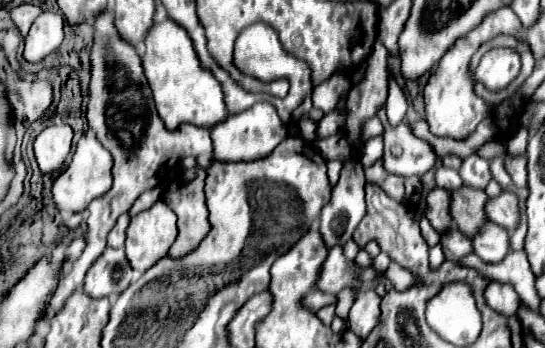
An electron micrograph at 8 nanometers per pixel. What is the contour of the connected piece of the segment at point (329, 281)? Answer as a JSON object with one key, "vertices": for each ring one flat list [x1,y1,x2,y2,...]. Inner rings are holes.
{"vertices":[[330,248,328,250,328,258,324,260,318,280,316,280,316,288,320,292,328,292,328,294,336,294,346,286,354,286,358,288,360,282,354,278,354,262,348,262,342,254,342,248]]}

